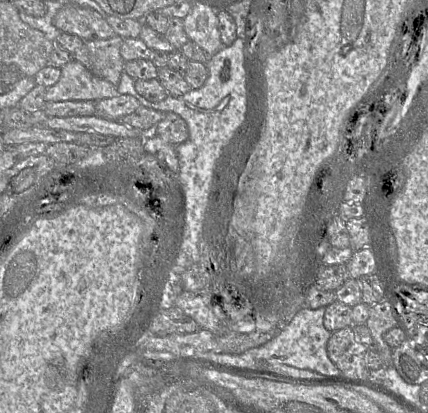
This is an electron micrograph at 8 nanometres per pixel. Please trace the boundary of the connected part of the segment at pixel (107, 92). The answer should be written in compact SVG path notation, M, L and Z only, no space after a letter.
M72 59L61 68L59 81L48 87L46 102L99 101L119 95L117 87L93 75L82 63Z

